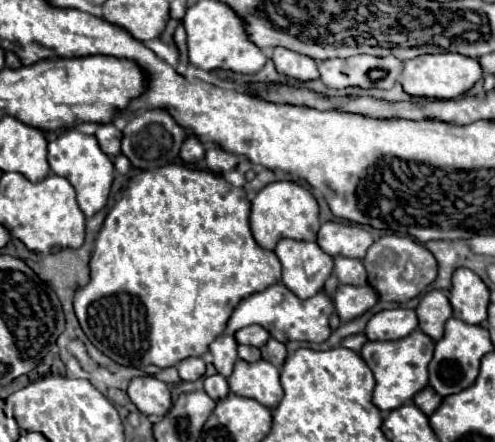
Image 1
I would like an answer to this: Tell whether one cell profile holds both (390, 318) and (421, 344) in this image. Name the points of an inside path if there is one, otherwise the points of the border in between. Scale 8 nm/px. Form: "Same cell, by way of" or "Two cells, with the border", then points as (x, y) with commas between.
Two cells, with the border (369, 341), (388, 341), (402, 339), (403, 337), (407, 337), (407, 335), (410, 335), (415, 329), (418, 328)

